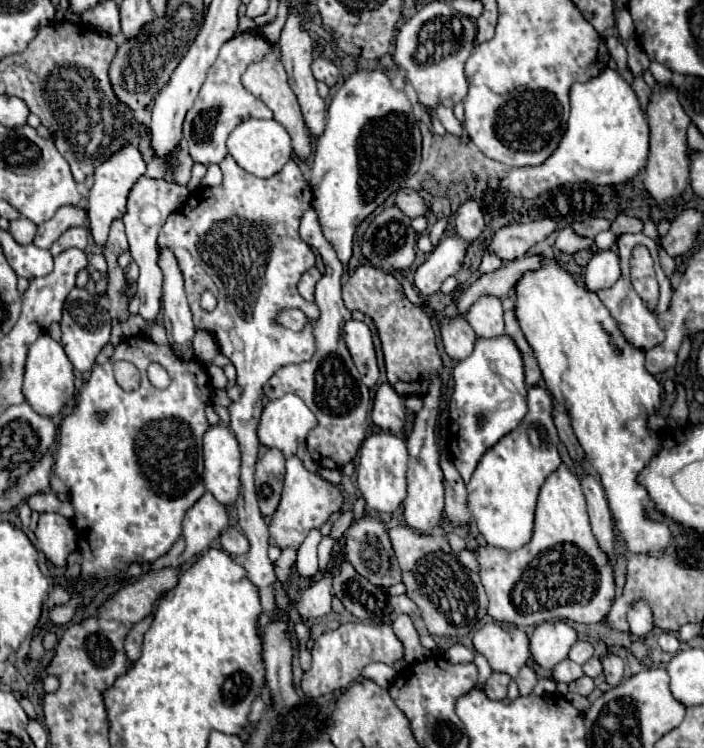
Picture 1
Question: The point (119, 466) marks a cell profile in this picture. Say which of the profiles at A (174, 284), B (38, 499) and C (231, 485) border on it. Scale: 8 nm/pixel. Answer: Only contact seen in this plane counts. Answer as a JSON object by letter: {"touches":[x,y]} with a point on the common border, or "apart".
{"A":{"touches":[177,354]},"B":{"touches":[73,508]},"C":{"touches":[203,460]}}

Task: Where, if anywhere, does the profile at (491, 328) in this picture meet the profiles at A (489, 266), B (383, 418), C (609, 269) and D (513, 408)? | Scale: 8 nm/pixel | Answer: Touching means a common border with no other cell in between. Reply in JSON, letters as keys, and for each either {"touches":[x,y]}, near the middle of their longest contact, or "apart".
{"A":"apart","B":"apart","C":"apart","D":{"touches":[490,338]}}

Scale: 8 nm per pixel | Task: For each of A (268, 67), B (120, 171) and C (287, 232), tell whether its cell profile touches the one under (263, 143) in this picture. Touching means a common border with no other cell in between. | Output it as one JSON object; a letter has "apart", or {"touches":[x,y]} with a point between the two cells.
{"A":{"touches":[286,132]},"B":"apart","C":{"touches":[254,174]}}

